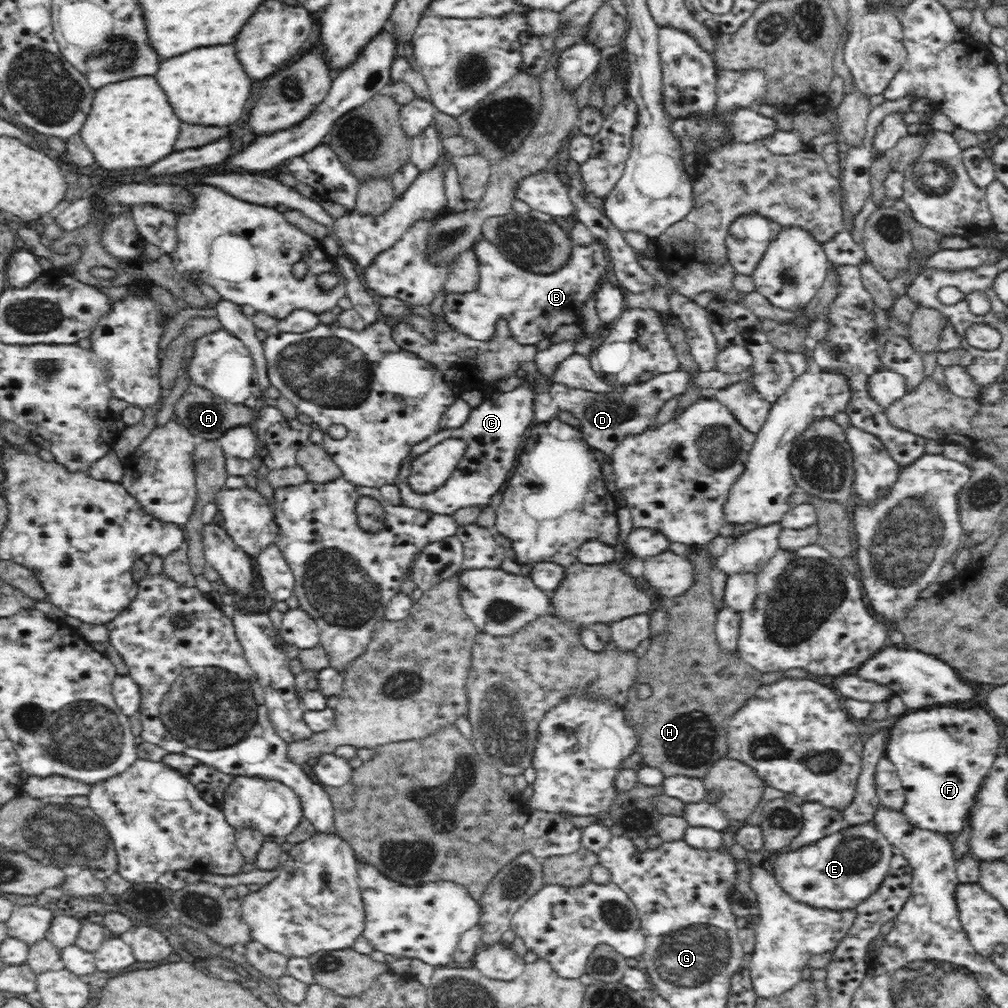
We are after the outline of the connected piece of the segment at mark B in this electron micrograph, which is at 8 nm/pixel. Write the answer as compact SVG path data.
M480 238L473 246L479 262L478 280L476 288L466 294L446 294L446 300L442 306L441 318L457 335L466 336L468 339L479 342L491 342L497 337L495 334L495 324L498 319L506 319L511 327L512 339L522 346L535 346L545 337L552 336L560 326L568 324L582 325L582 312L584 304L594 298L594 294L600 290L602 278L612 272L611 261L607 254L605 245L594 239L589 245L573 245L570 250L568 262L551 274L538 274L518 267L498 249L498 246Z

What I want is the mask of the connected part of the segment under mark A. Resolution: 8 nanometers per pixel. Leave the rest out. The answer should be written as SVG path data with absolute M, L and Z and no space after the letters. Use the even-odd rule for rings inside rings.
M188 384L185 393L174 404L174 418L185 426L195 437L201 440L216 441L228 430L238 426L249 426L253 422L252 410L244 404L224 402L223 398L214 396L205 388Z

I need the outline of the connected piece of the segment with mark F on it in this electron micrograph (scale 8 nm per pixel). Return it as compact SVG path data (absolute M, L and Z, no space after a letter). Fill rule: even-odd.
M932 708L932 710L920 710L912 712L896 722L892 728L892 738L886 744L886 758L896 767L897 775L905 788L906 807L903 815L906 822L913 828L936 832L938 834L954 834L964 828L964 822L968 818L975 800L975 794L980 790L980 784L984 776L990 774L992 764L1000 750L1000 730L998 722L982 708Z

